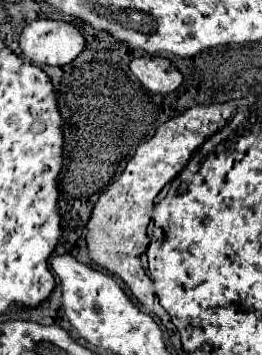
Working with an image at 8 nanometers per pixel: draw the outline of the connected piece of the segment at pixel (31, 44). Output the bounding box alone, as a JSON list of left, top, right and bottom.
[20,20,84,66]

